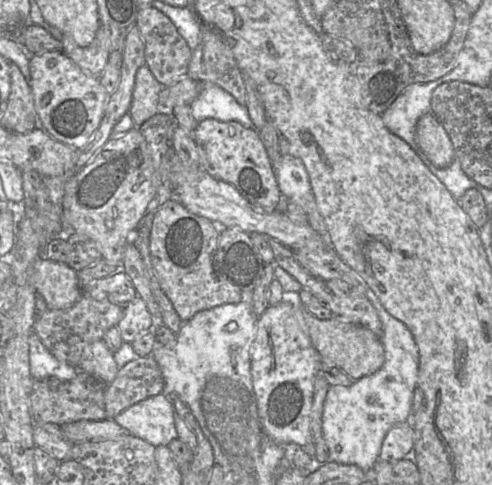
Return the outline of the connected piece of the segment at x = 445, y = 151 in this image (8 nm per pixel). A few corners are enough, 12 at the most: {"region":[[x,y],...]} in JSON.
{"region":[[432,111],[418,120],[419,151],[436,167],[455,159],[452,140]]}

